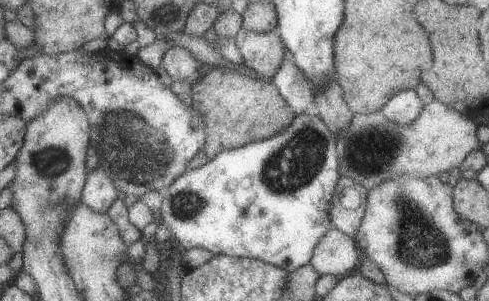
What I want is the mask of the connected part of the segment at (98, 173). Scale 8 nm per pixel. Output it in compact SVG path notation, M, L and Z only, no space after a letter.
M100 165L98 169L89 171L87 184L83 191L83 201L96 213L108 213L112 204L118 200L120 189L116 187L114 179L106 173Z

